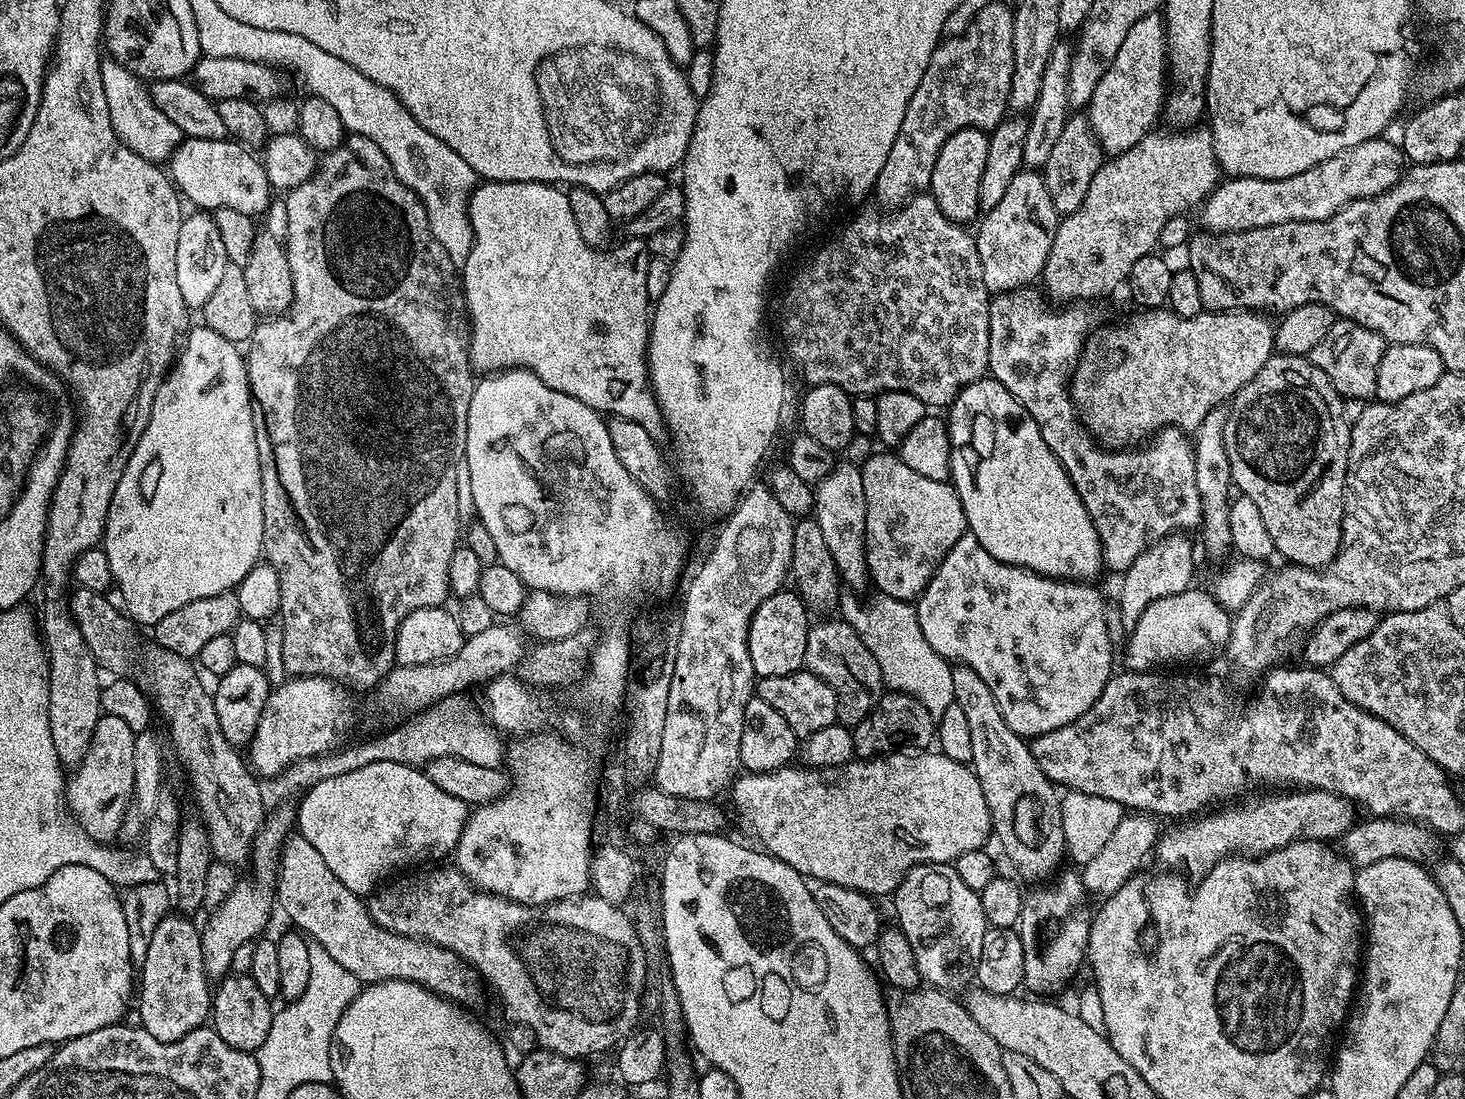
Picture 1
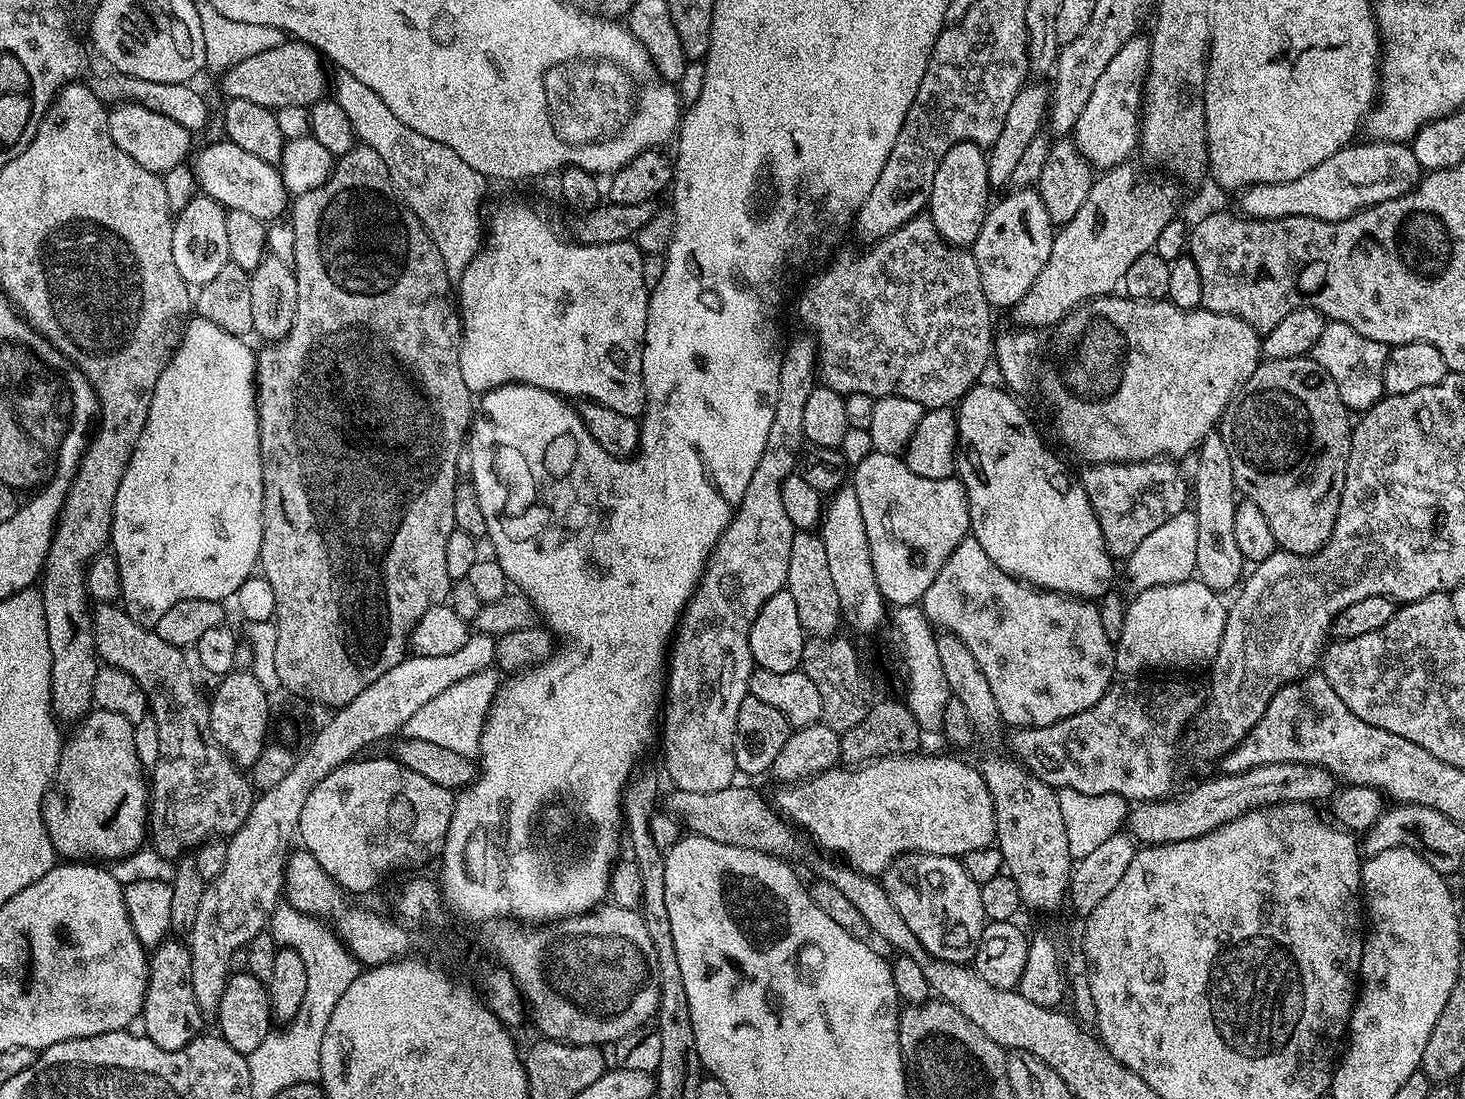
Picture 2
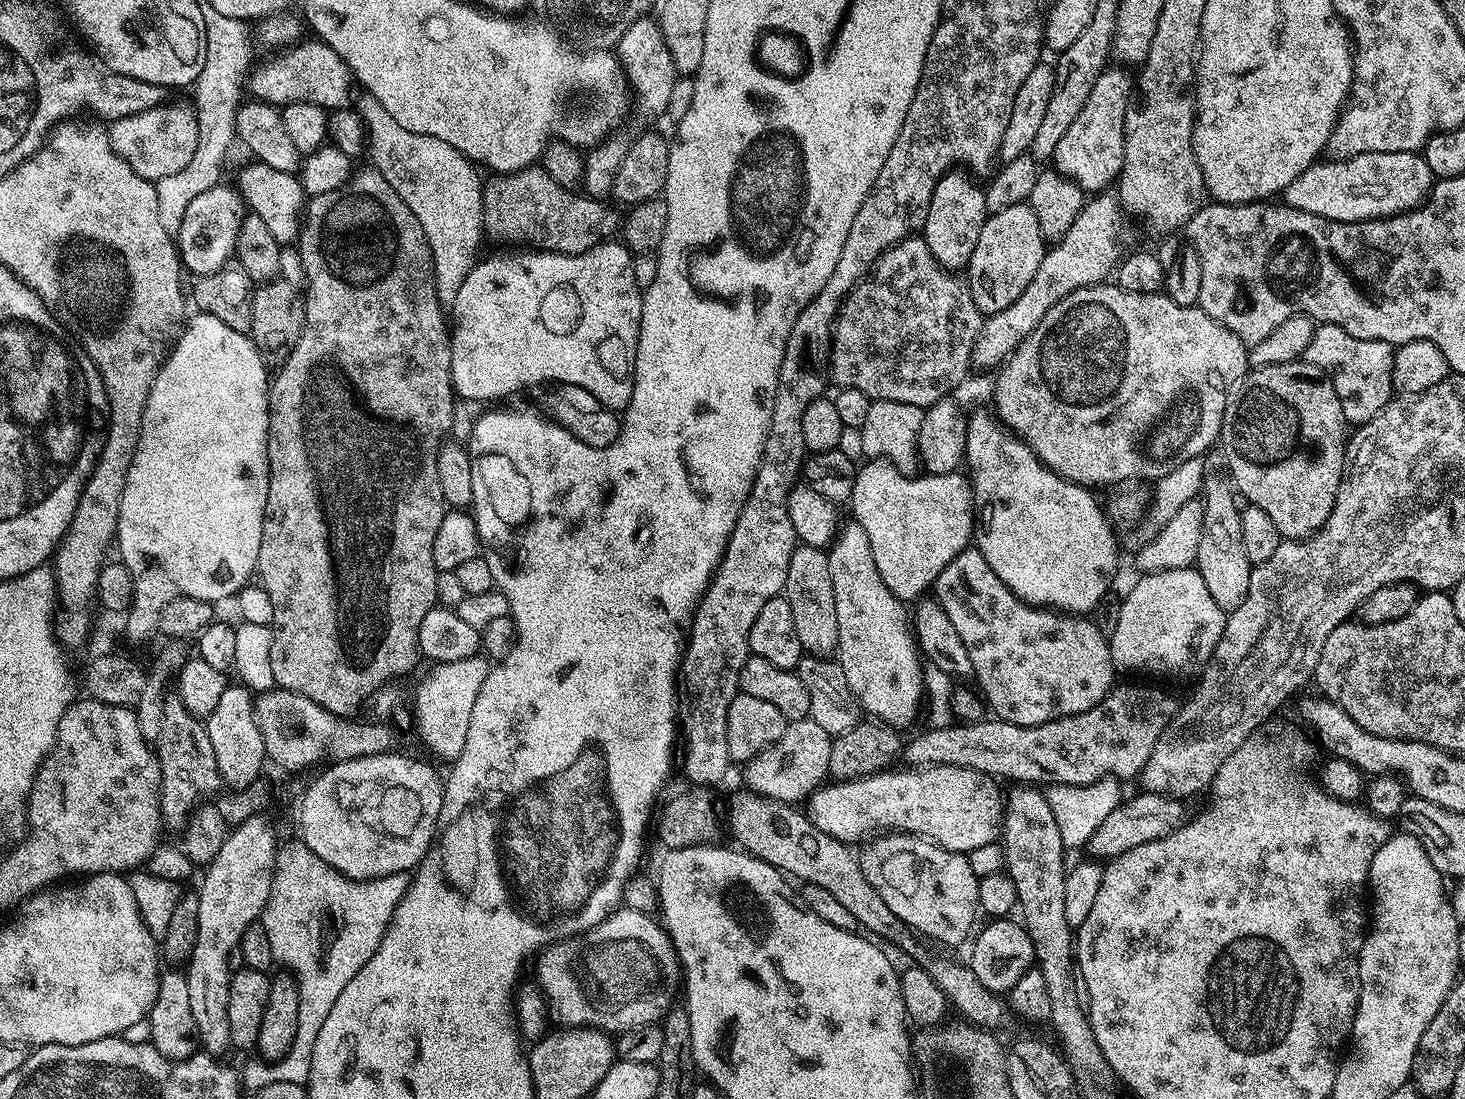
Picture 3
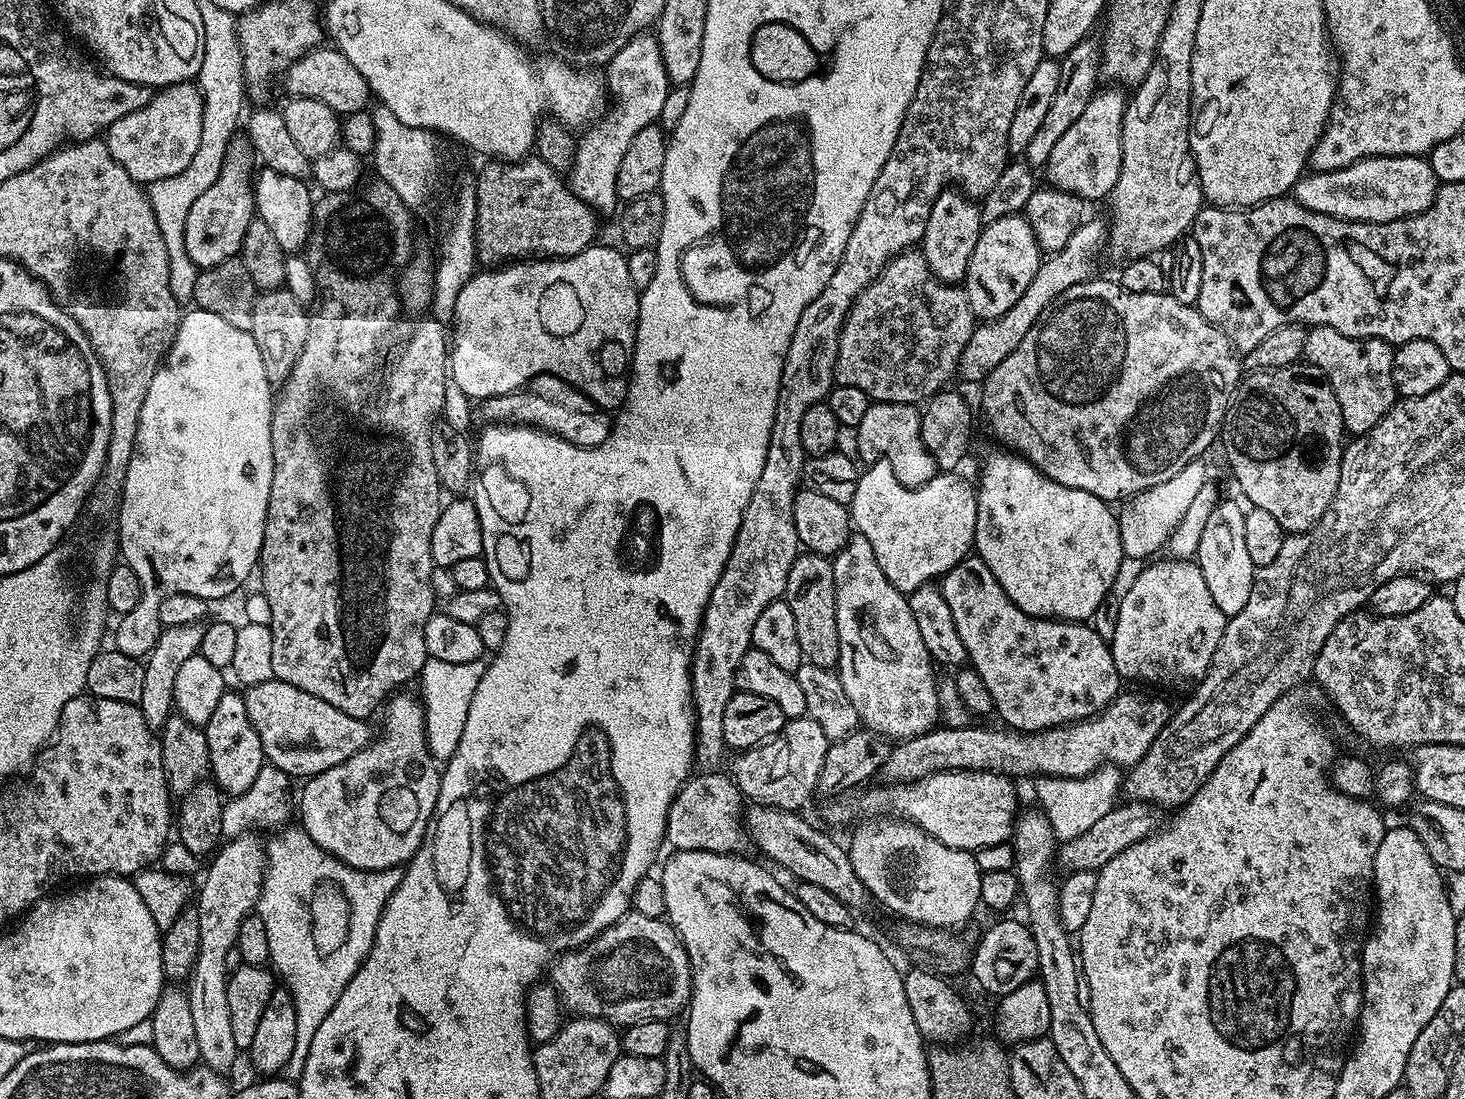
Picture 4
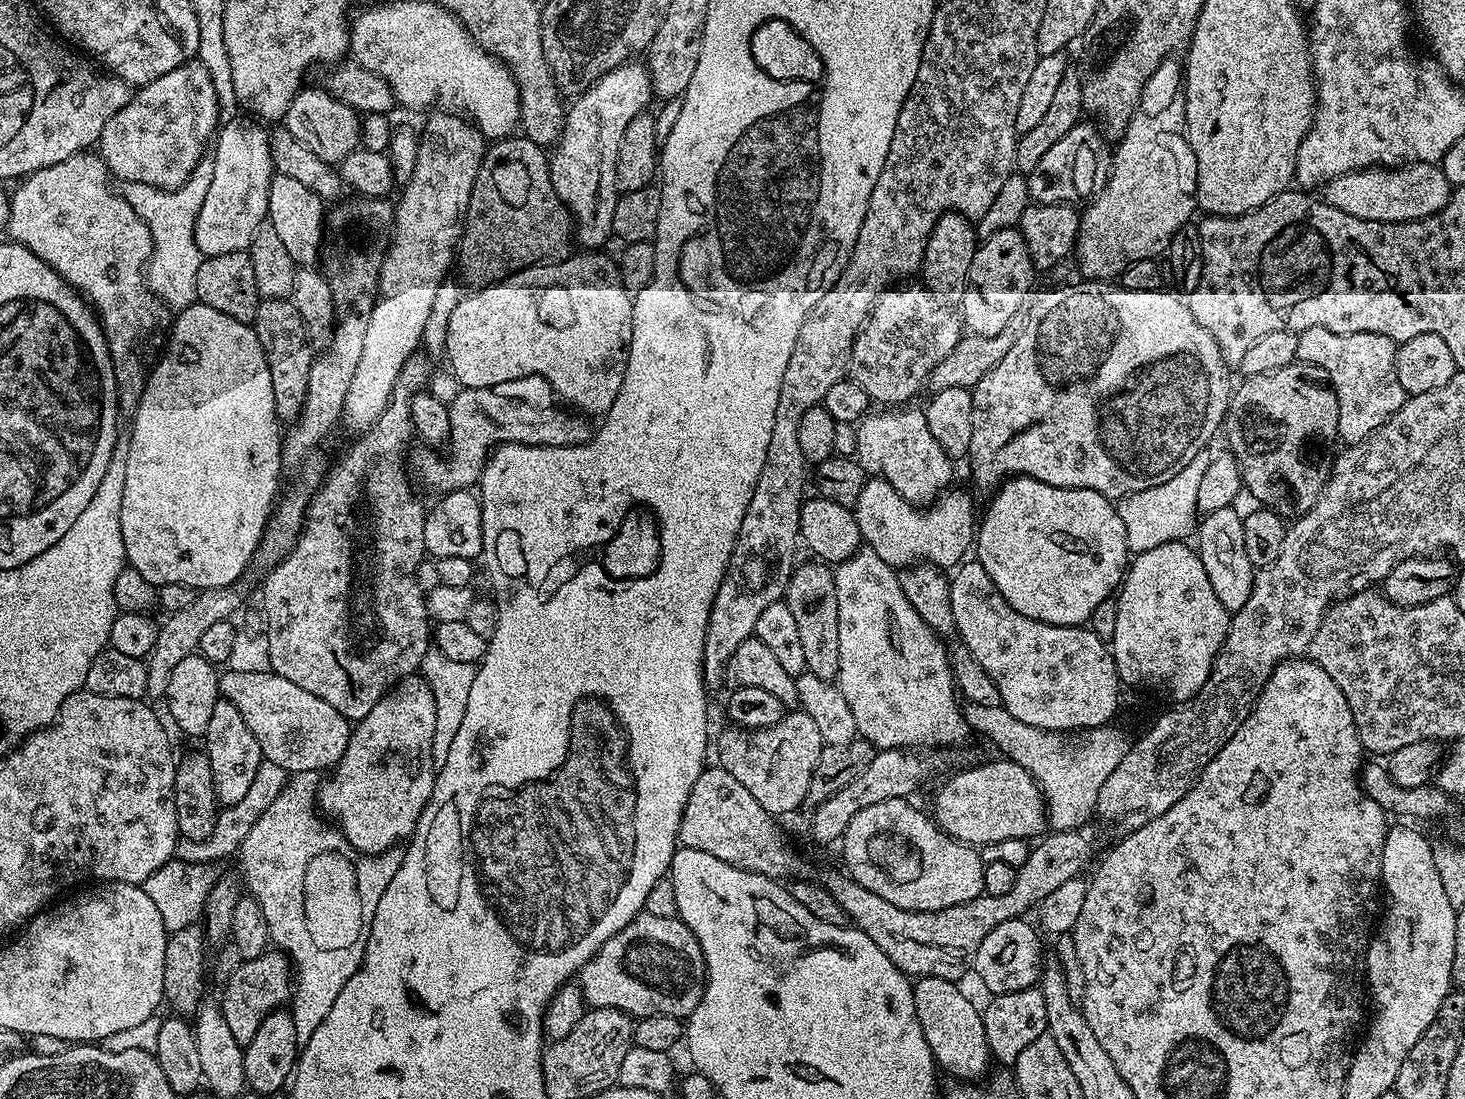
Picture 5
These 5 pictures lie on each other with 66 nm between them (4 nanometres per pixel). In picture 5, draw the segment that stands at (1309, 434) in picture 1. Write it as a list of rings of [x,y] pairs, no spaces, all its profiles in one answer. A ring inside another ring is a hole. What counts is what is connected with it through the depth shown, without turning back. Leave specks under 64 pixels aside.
[[[1295,363],[1290,366],[1282,366],[1282,370],[1274,370],[1266,374],[1258,374],[1257,376],[1247,377],[1243,381],[1245,384],[1233,391],[1228,401],[1228,415],[1225,416],[1222,425],[1223,435],[1228,435],[1228,444],[1231,455],[1236,457],[1238,466],[1240,467],[1240,479],[1246,492],[1249,492],[1257,501],[1257,505],[1271,508],[1272,511],[1278,513],[1285,518],[1295,518],[1303,516],[1314,506],[1314,502],[1322,494],[1322,490],[1328,484],[1328,477],[1332,475],[1332,466],[1334,463],[1333,453],[1328,453],[1335,444],[1338,444],[1340,435],[1338,434],[1338,398],[1336,392],[1332,388],[1332,384],[1328,381],[1326,370],[1322,370],[1313,364]]]

